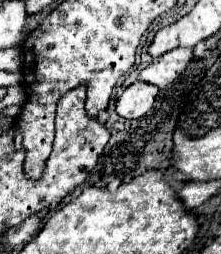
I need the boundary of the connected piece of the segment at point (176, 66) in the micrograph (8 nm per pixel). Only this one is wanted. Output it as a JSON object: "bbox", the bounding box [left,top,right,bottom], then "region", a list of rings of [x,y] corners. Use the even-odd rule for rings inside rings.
{"bbox":[140,48,192,88],"region":[[[178,48],[178,50],[166,52],[164,56],[160,56],[156,62],[148,64],[140,72],[140,80],[148,82],[148,84],[154,84],[158,88],[164,88],[166,84],[176,80],[186,70],[190,60],[192,60],[192,50]]]}

